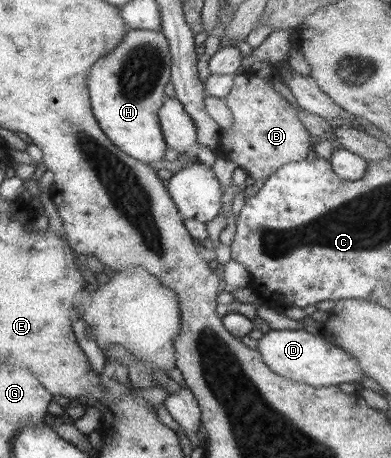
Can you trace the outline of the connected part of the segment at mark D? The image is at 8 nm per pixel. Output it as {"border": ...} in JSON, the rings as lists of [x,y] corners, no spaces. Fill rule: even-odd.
{"border":[[[268,330],[262,333],[255,347],[260,352],[262,362],[274,374],[284,376],[288,380],[304,383],[319,388],[338,386],[339,383],[360,383],[362,370],[356,360],[346,350],[342,350],[332,338],[322,335],[314,336],[306,330]]]}

